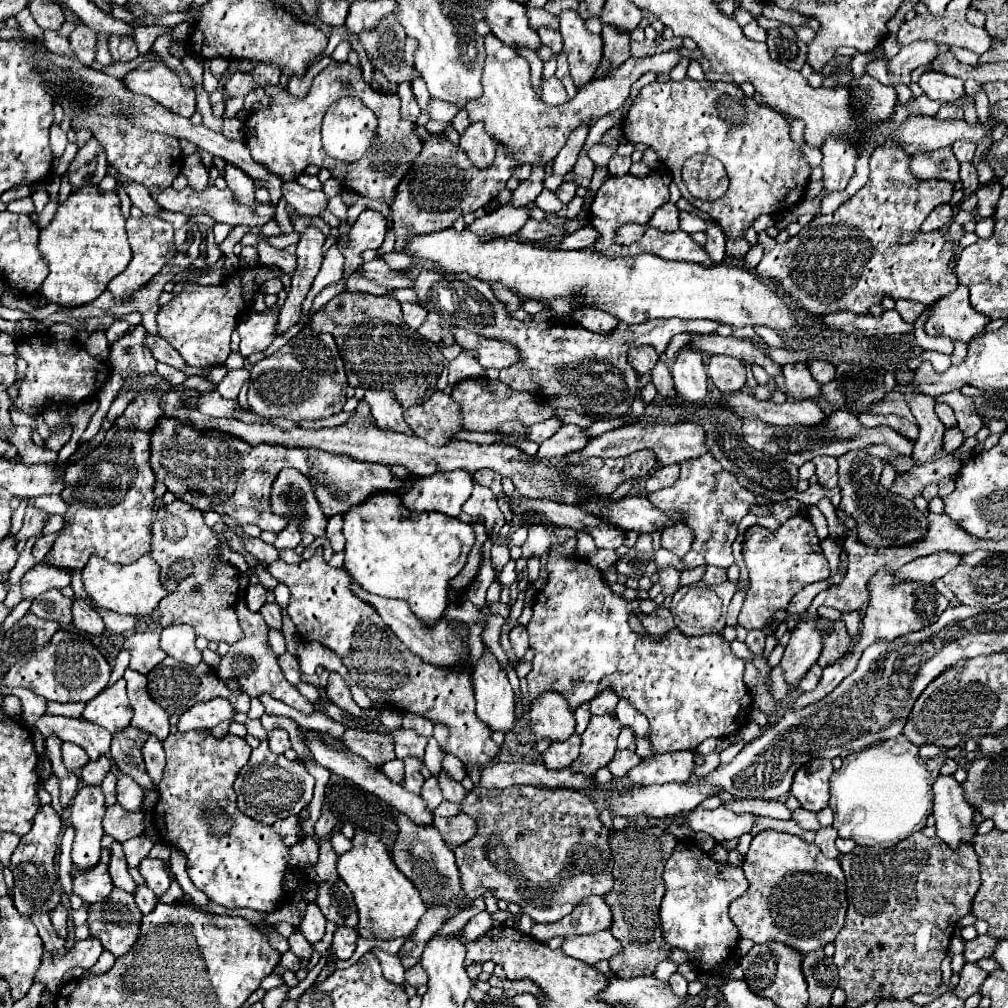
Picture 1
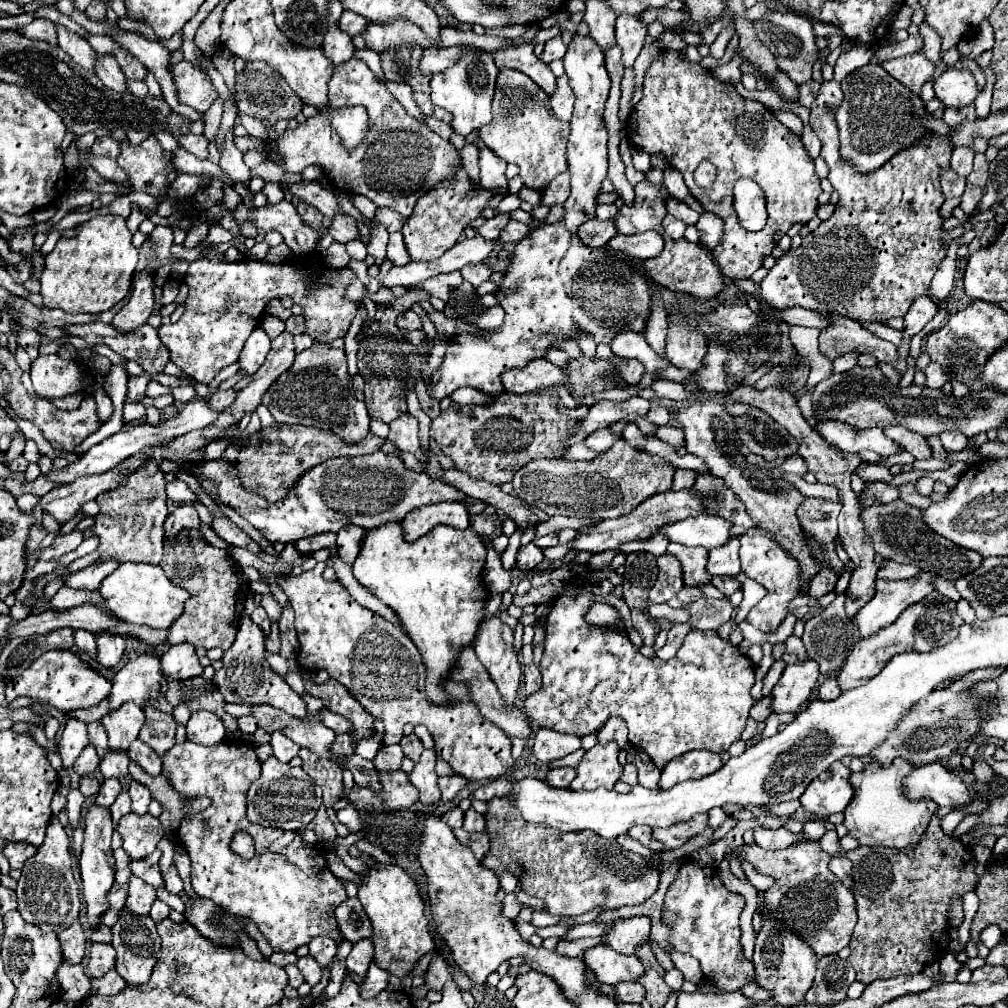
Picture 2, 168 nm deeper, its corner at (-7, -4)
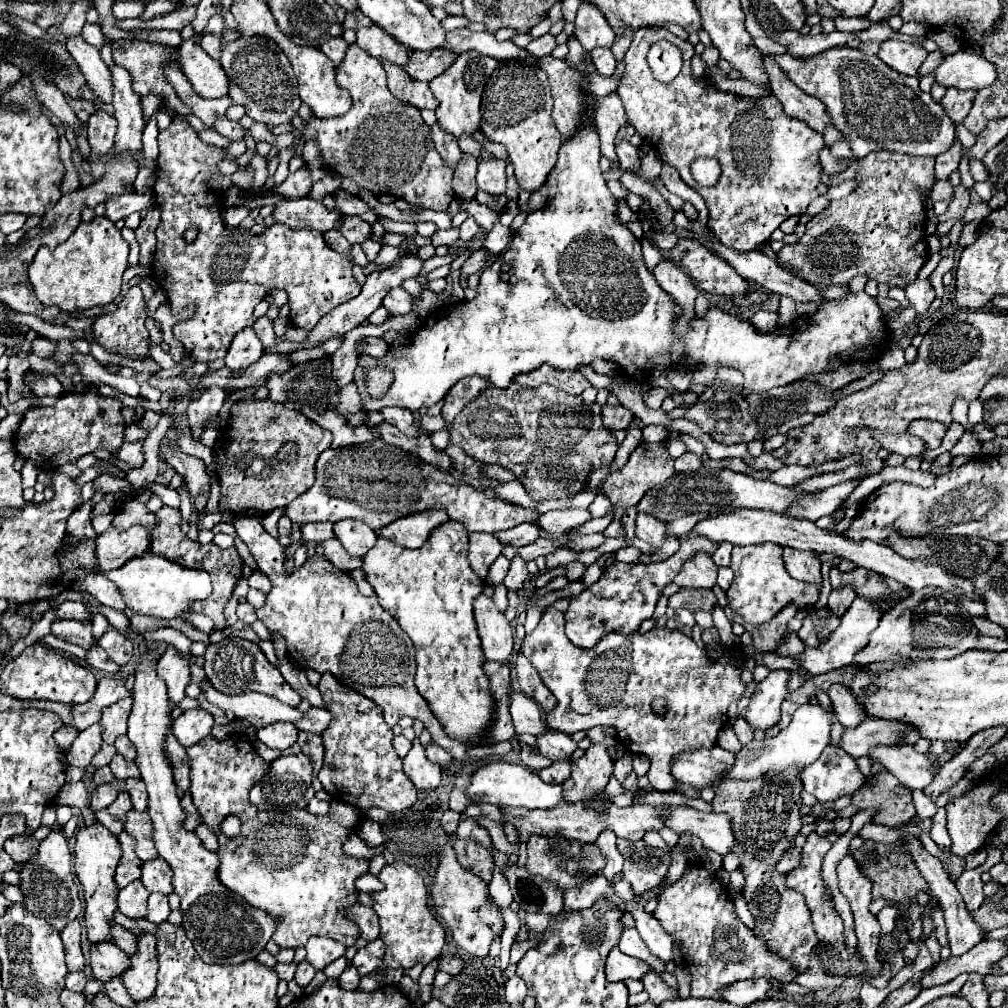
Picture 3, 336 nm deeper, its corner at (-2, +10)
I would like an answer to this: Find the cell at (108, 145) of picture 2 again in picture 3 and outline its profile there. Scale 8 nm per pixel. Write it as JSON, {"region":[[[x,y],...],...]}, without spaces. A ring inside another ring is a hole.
{"region":[[[95,112],[89,118],[87,122],[87,138],[91,144],[91,156],[87,158],[89,162],[95,162],[113,148],[115,130],[117,130],[117,120],[107,112]]]}

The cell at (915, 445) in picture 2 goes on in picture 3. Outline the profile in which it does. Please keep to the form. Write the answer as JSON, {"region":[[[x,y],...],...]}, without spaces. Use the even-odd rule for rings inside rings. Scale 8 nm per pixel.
{"region":[[[913,420],[907,428],[907,432],[919,436],[927,448],[937,448],[945,436],[945,430],[947,430],[945,424],[933,420]]]}

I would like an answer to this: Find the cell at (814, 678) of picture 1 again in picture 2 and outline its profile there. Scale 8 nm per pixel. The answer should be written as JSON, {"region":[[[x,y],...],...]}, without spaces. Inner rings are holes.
{"region":[[[826,678],[822,682],[822,686],[820,686],[820,698],[822,700],[836,700],[840,694],[842,694],[842,690],[840,690],[836,678]]]}

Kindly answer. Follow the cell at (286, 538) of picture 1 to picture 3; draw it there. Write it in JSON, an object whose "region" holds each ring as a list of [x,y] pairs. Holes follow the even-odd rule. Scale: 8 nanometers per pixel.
{"region":[[[319,522],[319,524],[303,524],[301,526],[301,538],[311,542],[323,542],[333,538],[333,524]]]}

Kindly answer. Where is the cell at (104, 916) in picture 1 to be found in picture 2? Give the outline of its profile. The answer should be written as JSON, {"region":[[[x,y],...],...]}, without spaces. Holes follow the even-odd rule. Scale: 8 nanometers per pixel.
{"region":[[[120,910],[120,920],[112,928],[112,936],[114,936],[112,946],[118,952],[116,972],[130,986],[142,986],[144,982],[148,982],[148,978],[152,974],[152,968],[160,958],[160,936],[156,932],[154,920],[150,916],[134,916],[128,910]]]}

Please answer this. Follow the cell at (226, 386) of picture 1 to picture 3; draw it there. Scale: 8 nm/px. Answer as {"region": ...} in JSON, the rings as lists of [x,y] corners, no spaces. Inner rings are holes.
{"region":[[[205,388],[197,398],[189,402],[187,416],[189,416],[189,426],[193,430],[193,438],[199,438],[199,424],[207,420],[207,416],[215,416],[215,412],[221,410],[225,402],[225,394],[221,388]]]}

